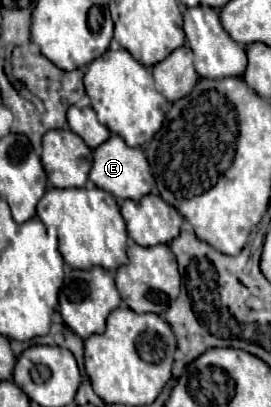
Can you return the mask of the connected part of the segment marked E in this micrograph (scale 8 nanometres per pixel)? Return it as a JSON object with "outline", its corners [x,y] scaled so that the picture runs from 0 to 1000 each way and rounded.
{"outline":[[[417,329],[387,354],[373,354],[373,364],[343,373],[343,413],[328,423],[328,442],[439,491],[513,491],[565,462],[565,428],[528,369],[476,364],[432,329]]]}

